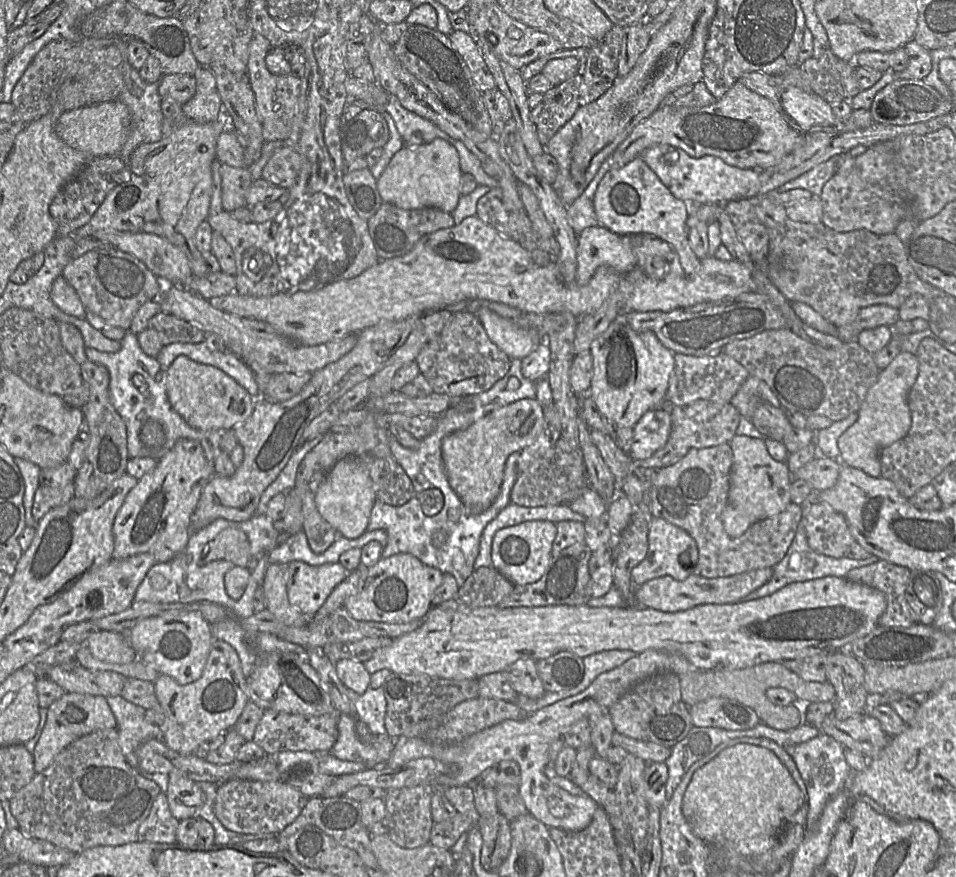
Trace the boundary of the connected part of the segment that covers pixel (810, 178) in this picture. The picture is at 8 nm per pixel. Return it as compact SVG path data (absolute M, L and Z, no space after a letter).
M849 152L836 155L800 177L785 183L776 191L785 192L793 189L804 189L819 197L823 186L836 174L848 155L850 155Z

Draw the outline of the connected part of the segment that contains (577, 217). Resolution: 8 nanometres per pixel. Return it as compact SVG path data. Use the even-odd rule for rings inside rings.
M607 160L602 164L598 173L585 191L567 207L568 222L578 234L586 228L598 226L599 222L594 210L593 199L599 182L607 173Z

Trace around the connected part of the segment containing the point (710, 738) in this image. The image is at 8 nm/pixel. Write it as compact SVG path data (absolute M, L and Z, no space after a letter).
M693 727L681 741L671 748L671 755L665 761L668 767L666 782L667 798L680 783L683 775L698 760L712 752L719 744L741 738L746 730L725 730L716 727Z

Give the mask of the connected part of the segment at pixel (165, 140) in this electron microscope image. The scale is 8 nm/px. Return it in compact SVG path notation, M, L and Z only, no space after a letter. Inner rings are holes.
M162 100L161 109L165 120L162 127L164 137L158 142L139 145L119 173L114 175L115 186L106 196L90 221L73 233L78 239L91 238L97 231L146 232L156 234L179 247L187 256L192 276L206 275L208 265L197 249L195 235L198 226L210 216L212 194L212 164L216 160L216 146L219 135L229 129L224 115L216 121L199 123L188 118L182 106L174 101Z

